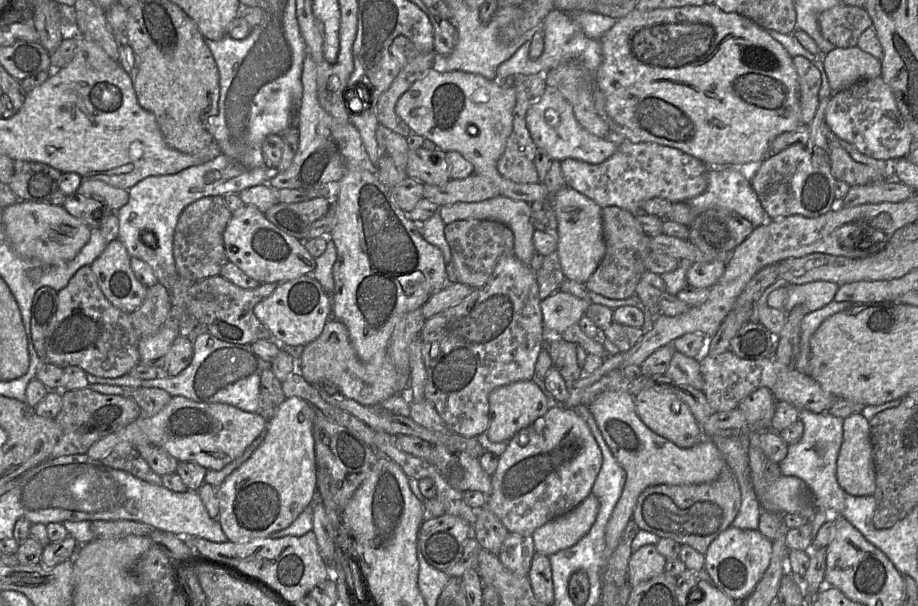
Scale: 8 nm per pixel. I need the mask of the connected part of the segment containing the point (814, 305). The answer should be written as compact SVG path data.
M814 281L806 284L787 284L787 298L783 311L789 313L795 306L801 306L808 312L820 309L834 300L840 285L829 281Z

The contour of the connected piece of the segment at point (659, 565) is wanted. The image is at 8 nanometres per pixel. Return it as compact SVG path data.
M647 544L632 553L628 563L627 583L636 587L665 570L667 559L658 552L656 545Z

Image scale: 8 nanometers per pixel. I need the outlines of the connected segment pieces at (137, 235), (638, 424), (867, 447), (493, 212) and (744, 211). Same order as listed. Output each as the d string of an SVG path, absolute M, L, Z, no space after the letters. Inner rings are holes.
M220 154L204 164L185 168L175 174L148 176L129 191L127 204L117 210L119 219L118 239L125 245L131 257L146 261L167 290L173 288L179 275L176 271L173 244L175 229L179 217L192 202L207 196L240 193L243 189L261 183L268 183L272 173L266 166L247 168L230 157ZM145 231L155 235L155 246L149 246L142 240Z
M606 392L588 405L605 442L617 463L625 471L621 496L607 522L604 568L617 548L621 535L632 519L639 495L649 486L660 484L701 484L716 480L727 466L726 461L711 438L704 438L690 448L680 448L673 442L651 431L636 412L634 397L626 393Z
M855 413L844 419L843 441L837 458L839 485L852 496L873 495L876 473L869 422Z
M499 194L480 202L456 202L451 205L443 205L439 208L439 213L445 225L456 220L467 219L493 220L505 225L512 231L514 236L515 256L527 266L536 252L533 244L535 228L530 221L531 204L524 201L513 200Z
M709 167L706 191L685 202L697 214L709 208L736 212L754 227L759 227L768 220L750 180L735 169Z

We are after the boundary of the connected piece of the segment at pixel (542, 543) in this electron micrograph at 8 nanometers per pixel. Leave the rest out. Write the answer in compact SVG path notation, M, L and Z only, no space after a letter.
M590 493L575 509L536 529L532 534L535 551L549 557L552 554L570 548L578 543L589 532L594 524L599 507L600 503L598 498Z

